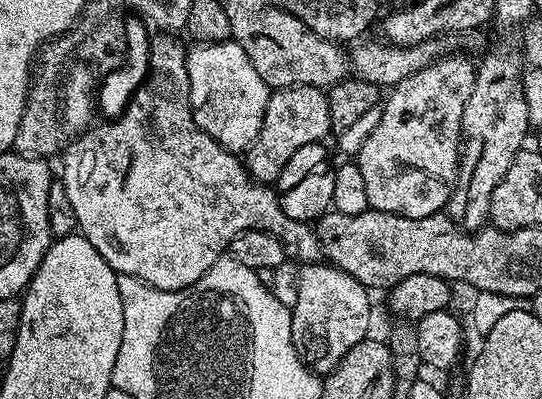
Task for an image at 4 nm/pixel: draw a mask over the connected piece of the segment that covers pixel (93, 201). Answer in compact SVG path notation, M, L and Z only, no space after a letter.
M159 32L155 35L154 57L151 60L150 73L146 77L142 93L139 93L138 98L135 98L135 102L130 102L128 106L124 107L122 114L114 120L104 121L104 126L99 126L99 124L92 125L90 129L83 132L85 134L80 133L62 155L62 158L64 158L61 181L65 192L69 196L69 204L75 213L78 233L83 235L86 245L90 249L96 250L99 246L99 240L109 240L109 236L129 236L129 230L147 230L147 226L151 226L151 224L145 224L145 222L175 222L175 220L181 220L181 216L185 216L185 214L217 214L217 232L237 232L240 234L246 230L264 230L269 236L273 236L279 242L282 242L283 253L288 259L294 260L299 264L310 264L320 261L319 241L313 233L312 227L308 223L293 220L293 216L285 216L285 208L281 208L279 203L279 194L276 191L271 191L274 189L270 185L256 182L248 174L246 165L236 155L215 143L193 121L191 89L189 88L189 76L187 75L187 50L175 38L178 37L171 32Z

